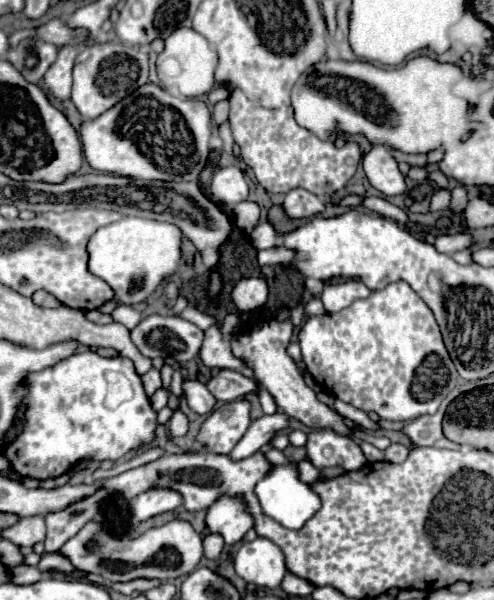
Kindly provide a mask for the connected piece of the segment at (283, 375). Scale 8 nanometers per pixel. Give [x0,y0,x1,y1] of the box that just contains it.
[230,320,352,434]

